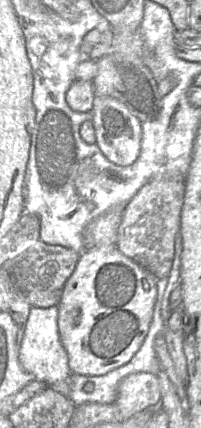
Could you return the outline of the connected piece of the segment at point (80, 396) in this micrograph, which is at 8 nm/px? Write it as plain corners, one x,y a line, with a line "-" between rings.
162,300
155,304
152,322
149,331
138,352
123,366
120,366
104,375
86,376
71,373
68,355
64,349
58,331
58,305
49,308
31,307
23,339
19,348
19,361
24,370
42,381
55,391
69,396
75,406
86,403
108,404
114,403
118,395
120,382
128,375
138,372
147,372
157,375
159,362
154,349
156,336
164,334
166,329
161,314

